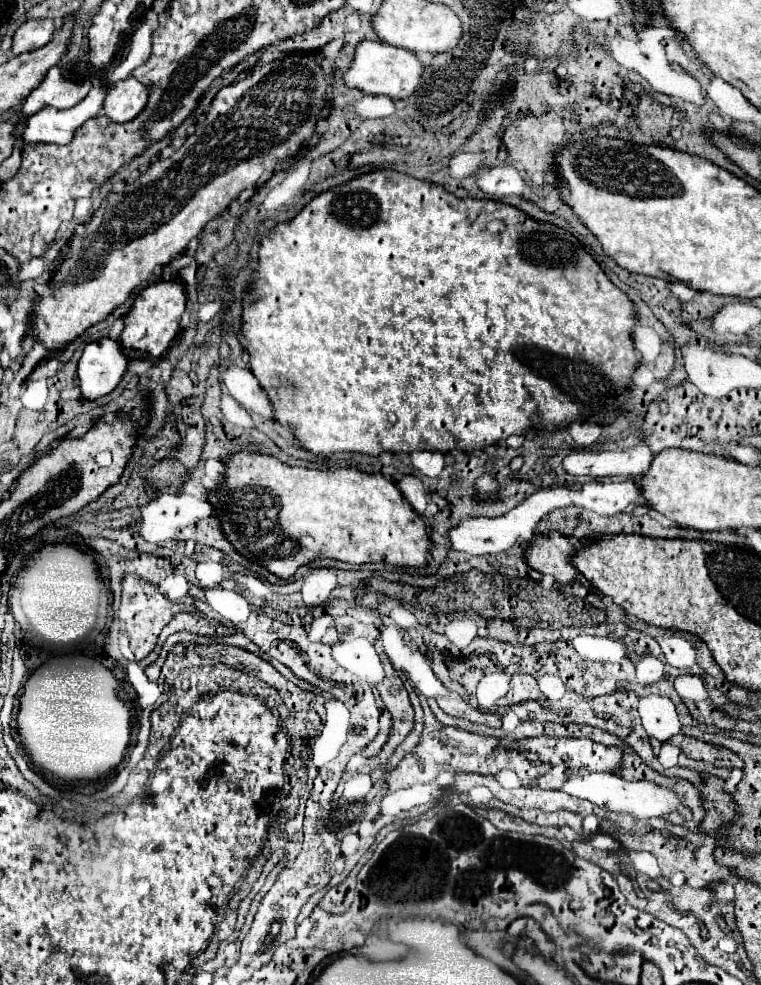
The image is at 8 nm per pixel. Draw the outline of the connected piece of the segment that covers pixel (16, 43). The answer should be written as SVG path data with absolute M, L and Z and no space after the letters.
M29 19L25 21L13 35L11 53L21 55L27 51L35 51L43 45L47 45L53 37L53 21L49 19Z

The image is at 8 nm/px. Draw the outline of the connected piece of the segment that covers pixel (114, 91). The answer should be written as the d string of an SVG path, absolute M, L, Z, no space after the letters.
M129 77L109 87L103 103L103 111L111 121L127 123L139 115L139 111L147 103L147 97L149 93L145 85L141 85L135 77Z

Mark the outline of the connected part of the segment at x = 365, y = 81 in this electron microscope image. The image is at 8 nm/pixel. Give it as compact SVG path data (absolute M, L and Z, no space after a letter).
M363 41L357 45L355 59L345 75L347 87L361 89L371 95L385 95L391 99L407 99L417 91L417 85L423 83L427 67L419 61L419 57L407 49L393 47L383 41Z

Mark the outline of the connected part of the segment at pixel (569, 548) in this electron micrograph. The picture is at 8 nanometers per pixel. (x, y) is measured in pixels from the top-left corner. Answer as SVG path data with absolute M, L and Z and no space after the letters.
M559 533L539 535L531 547L527 549L527 563L529 567L541 571L543 575L555 577L557 583L567 585L577 581L579 571L573 565L575 545L571 545L569 537Z

